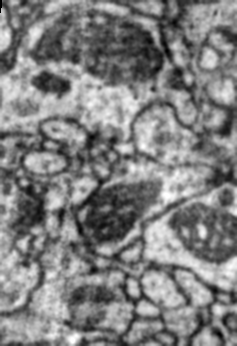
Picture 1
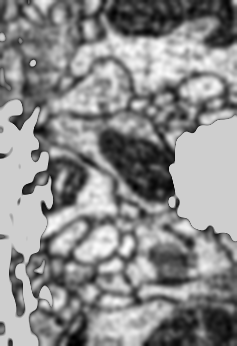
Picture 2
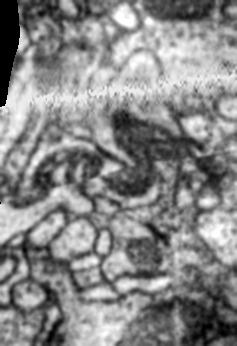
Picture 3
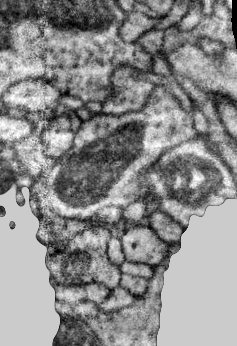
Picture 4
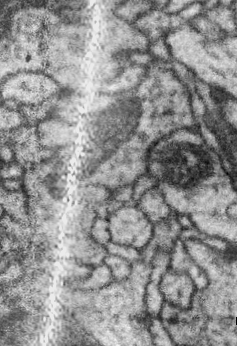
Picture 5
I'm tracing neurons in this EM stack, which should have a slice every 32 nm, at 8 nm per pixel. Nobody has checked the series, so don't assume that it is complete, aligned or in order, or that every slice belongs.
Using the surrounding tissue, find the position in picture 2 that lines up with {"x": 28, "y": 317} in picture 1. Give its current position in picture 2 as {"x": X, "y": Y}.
{"x": 230, "y": 275}

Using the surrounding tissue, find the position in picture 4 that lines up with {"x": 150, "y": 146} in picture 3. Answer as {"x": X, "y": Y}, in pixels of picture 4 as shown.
{"x": 104, "y": 158}

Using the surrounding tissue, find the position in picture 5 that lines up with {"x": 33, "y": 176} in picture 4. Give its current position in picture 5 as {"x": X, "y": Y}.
{"x": 24, "y": 168}

